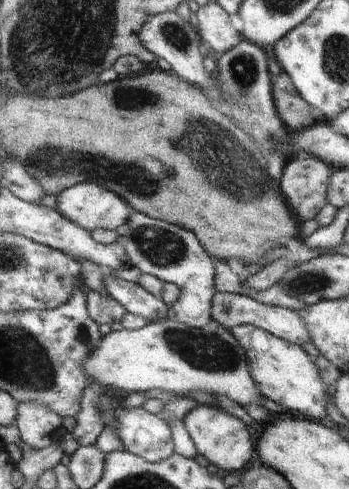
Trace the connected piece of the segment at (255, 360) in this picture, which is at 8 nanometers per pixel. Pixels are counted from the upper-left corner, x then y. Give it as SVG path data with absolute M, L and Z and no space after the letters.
M236 325L229 330L246 350L250 376L254 378L258 392L286 408L290 415L301 416L312 421L328 417L327 402L331 402L328 385L322 382L313 357L307 355L301 346L282 340L261 328L250 325Z

